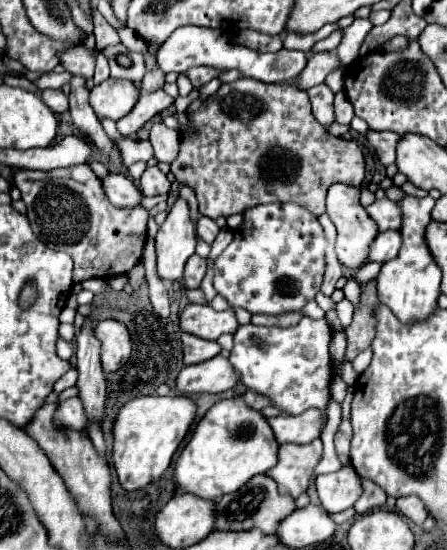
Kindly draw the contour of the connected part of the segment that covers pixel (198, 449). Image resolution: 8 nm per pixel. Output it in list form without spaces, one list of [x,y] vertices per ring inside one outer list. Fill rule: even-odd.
[[[241,396],[221,400],[195,426],[191,440],[183,448],[175,466],[175,482],[179,488],[201,498],[221,498],[245,486],[253,476],[265,474],[277,464],[279,444],[267,418],[247,406]]]

